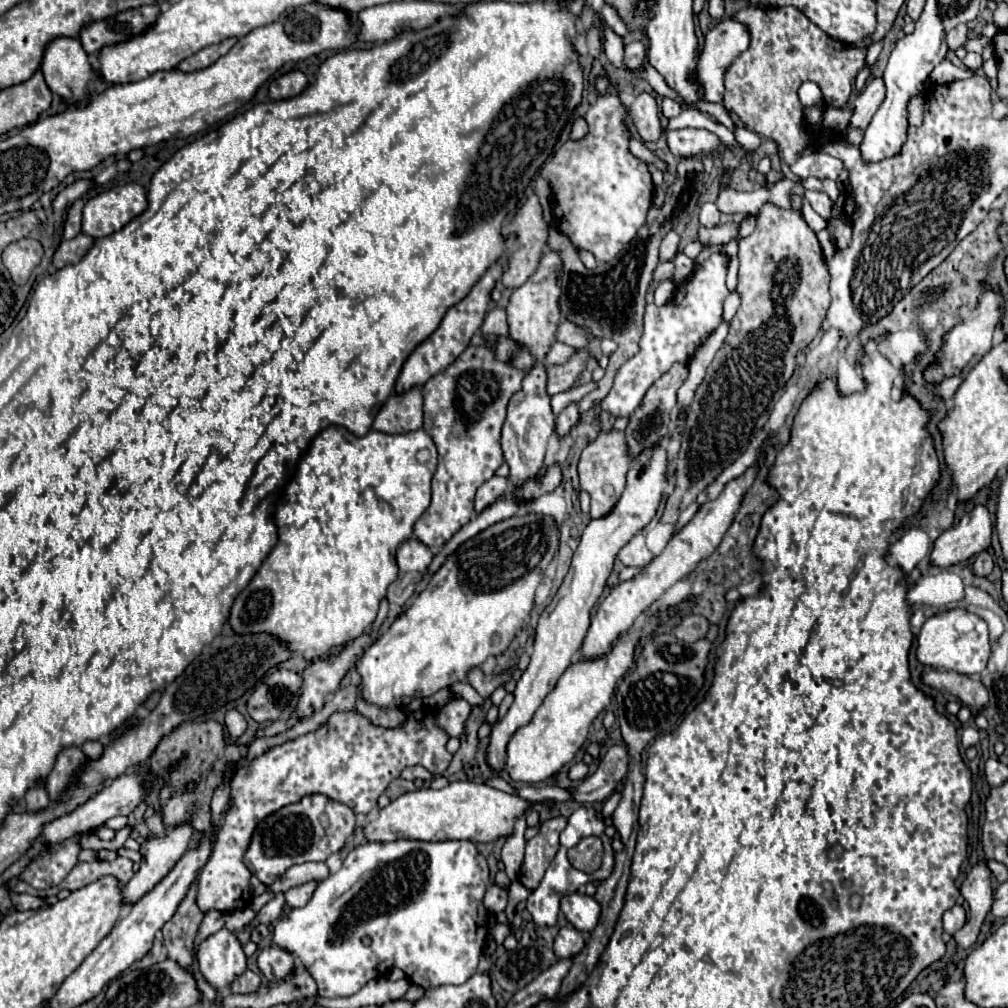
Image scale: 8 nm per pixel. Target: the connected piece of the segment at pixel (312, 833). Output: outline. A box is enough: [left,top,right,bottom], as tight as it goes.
[244,793,356,885]

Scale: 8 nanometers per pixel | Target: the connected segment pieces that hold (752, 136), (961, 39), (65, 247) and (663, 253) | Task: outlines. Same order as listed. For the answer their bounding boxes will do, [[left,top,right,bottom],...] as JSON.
[[732,123,760,153],[948,25,968,51],[52,233,94,269],[660,231,680,261]]

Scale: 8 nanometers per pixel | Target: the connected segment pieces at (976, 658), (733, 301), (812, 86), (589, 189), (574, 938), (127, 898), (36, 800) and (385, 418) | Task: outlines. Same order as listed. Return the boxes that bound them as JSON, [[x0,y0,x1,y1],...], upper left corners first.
[[916,609,990,675],[724,291,740,321],[800,83,822,107],[540,79,654,261],[554,925,584,959],[122,823,192,905],[26,785,50,811],[372,387,422,433]]

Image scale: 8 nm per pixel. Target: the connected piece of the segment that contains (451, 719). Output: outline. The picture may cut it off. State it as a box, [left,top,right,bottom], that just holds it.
[436,699,470,737]

